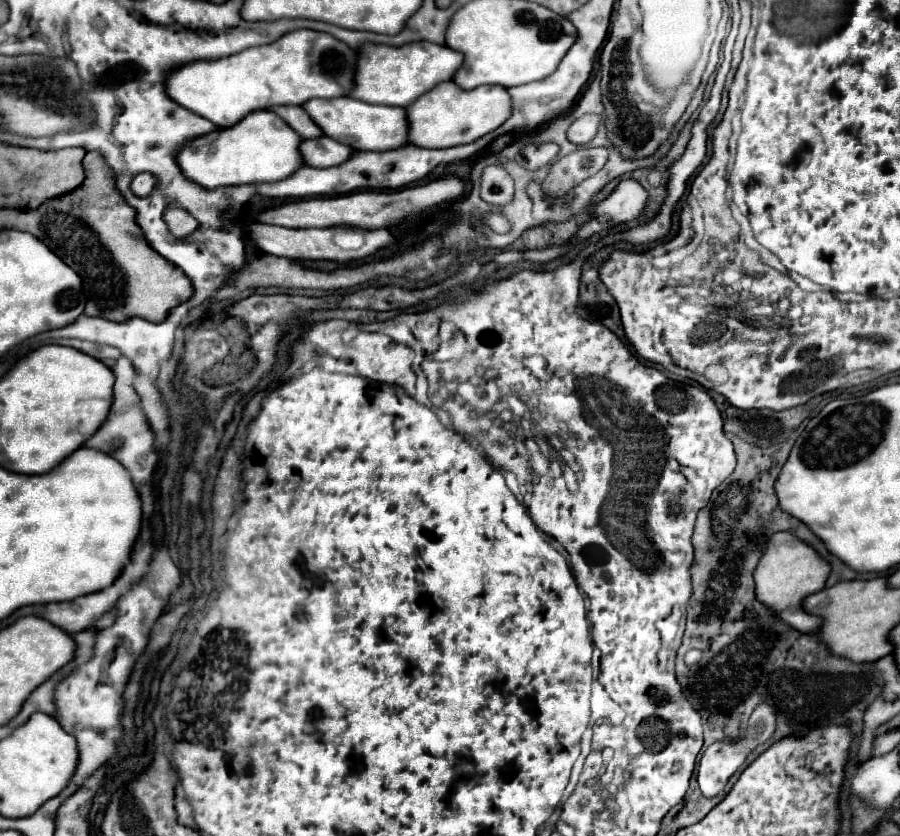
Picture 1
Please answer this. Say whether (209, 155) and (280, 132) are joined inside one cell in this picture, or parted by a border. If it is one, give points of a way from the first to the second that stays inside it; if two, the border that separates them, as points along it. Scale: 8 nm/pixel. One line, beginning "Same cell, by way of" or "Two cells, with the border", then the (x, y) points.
Same cell, by way of (222, 159)

